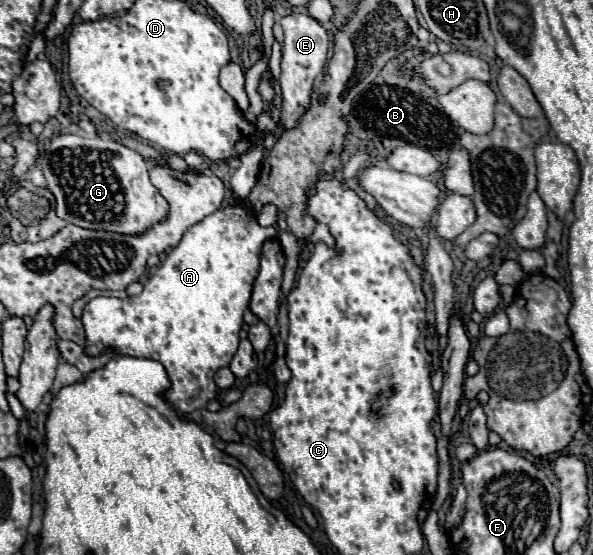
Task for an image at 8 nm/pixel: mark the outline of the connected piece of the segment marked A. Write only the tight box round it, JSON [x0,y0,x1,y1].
[81,200,277,414]

